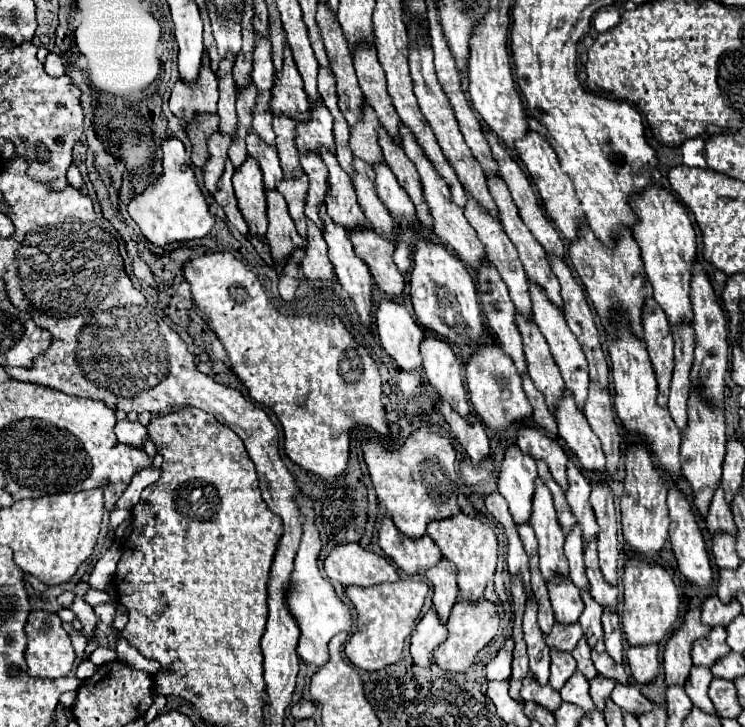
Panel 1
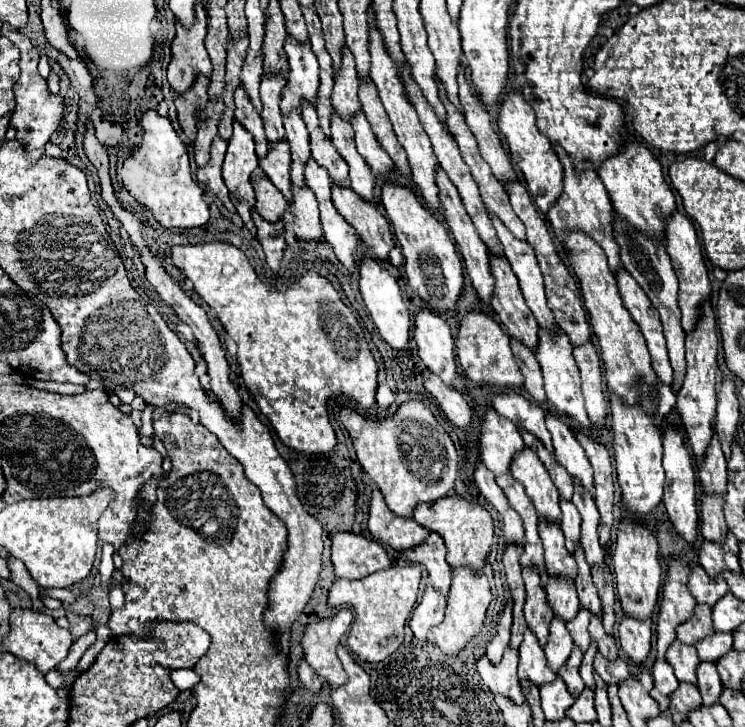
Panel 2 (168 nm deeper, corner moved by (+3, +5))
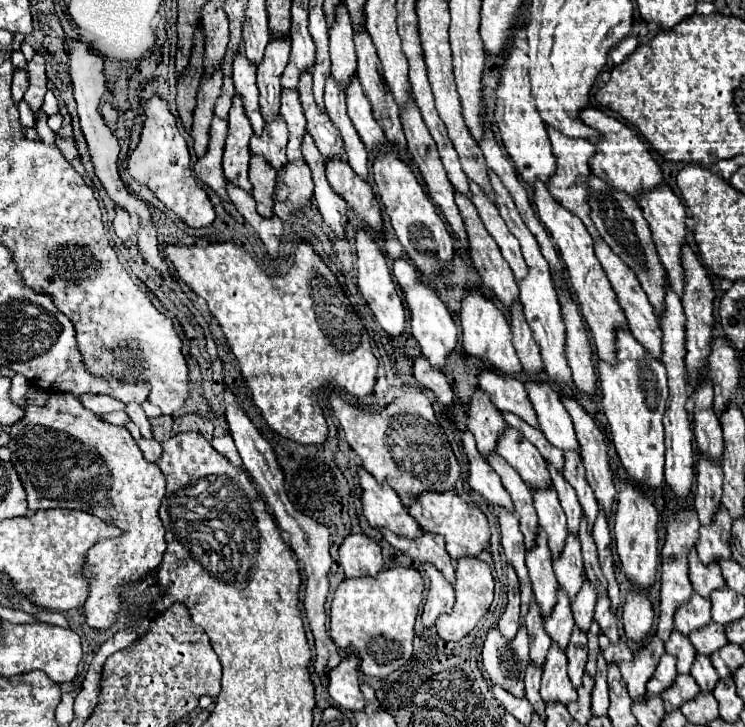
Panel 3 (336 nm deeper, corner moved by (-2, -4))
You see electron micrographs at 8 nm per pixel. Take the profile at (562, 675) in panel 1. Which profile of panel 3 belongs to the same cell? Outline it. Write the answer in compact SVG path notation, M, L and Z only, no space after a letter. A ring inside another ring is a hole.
M558 587L556 605L554 605L552 613L546 617L546 631L562 649L566 649L572 627L574 627L574 617L572 617L568 593L564 593L564 589Z

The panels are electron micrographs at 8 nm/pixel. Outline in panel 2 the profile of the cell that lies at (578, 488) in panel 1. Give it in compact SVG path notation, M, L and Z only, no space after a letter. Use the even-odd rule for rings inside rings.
M547 412L545 420L547 420L547 430L553 436L557 462L569 472L569 476L573 480L577 480L583 486L585 492L593 494L595 488L593 488L593 480L591 480L591 464L589 464L589 460L585 456L585 450L577 442L575 434L563 422L563 418L559 418L557 414Z

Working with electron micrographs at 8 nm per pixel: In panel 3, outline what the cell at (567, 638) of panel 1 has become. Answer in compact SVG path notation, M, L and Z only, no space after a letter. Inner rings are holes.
M568 533L564 553L554 559L554 573L560 583L570 595L570 599L576 597L576 593L582 587L582 553L580 553L580 539L576 533Z

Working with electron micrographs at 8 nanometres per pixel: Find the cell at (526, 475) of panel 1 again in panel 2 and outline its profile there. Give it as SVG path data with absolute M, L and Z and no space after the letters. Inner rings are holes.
M487 410L487 414L483 416L479 442L483 464L493 472L493 476L511 472L515 454L523 452L525 448L525 442L515 424L499 416L495 410Z

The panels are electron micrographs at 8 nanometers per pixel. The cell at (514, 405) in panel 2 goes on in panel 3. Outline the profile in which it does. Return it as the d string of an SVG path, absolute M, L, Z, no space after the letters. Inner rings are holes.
M482 369L478 379L480 379L480 387L488 391L490 401L496 405L496 409L516 413L528 425L538 427L536 413L524 391L524 383L518 377L504 377L492 369Z

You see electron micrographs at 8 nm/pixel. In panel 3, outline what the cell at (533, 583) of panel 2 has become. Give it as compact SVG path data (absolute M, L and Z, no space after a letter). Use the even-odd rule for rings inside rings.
M540 527L536 535L536 545L526 551L526 565L530 571L536 601L542 609L542 617L548 617L552 613L552 607L556 605L558 581L552 571L552 553L548 549L548 539L544 529Z

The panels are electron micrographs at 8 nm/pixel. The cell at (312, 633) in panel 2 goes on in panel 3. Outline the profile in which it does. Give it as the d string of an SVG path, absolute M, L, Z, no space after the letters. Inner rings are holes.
M346 657L336 669L330 669L330 697L348 711L364 711L366 701L360 691L358 659Z

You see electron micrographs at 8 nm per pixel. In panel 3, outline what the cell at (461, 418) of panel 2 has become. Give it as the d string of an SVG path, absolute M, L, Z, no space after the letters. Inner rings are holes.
M424 355L414 359L412 375L416 377L416 381L422 387L430 389L442 405L452 405L454 393L452 393L448 381L446 381L446 375L442 371L438 371L438 369L432 369L432 365L428 365L428 359Z

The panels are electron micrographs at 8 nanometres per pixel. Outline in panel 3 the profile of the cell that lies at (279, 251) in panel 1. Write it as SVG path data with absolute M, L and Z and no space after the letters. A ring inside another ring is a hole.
M254 153L250 155L250 183L252 183L252 197L258 203L258 213L262 217L272 217L272 193L276 187L276 171L264 157L256 157Z

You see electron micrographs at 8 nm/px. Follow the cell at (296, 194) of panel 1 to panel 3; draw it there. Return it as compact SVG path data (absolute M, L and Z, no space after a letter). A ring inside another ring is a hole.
M282 117L276 121L266 121L262 135L252 135L250 151L256 155L264 155L268 163L280 171L286 161L286 143L288 143L288 129Z

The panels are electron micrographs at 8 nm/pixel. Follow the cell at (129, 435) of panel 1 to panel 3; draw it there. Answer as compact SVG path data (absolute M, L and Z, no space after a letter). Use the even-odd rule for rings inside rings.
M86 393L84 397L80 397L82 405L86 409L90 409L92 413L110 413L110 411L122 411L126 405L108 397L108 395L92 395L92 393Z

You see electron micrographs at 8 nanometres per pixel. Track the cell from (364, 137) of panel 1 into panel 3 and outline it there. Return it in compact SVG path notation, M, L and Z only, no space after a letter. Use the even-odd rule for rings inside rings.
M344 1L336 7L334 25L330 27L330 59L332 59L332 75L334 79L346 87L350 77L356 73L356 51L354 51L354 29L352 19L348 17L348 9Z

